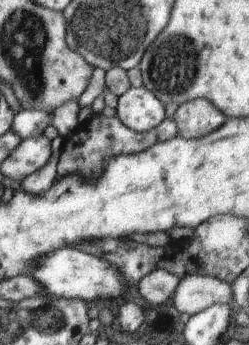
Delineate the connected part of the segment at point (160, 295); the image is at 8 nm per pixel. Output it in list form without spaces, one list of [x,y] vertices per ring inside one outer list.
[[[164,267],[152,270],[137,282],[138,292],[153,305],[170,302],[179,283],[179,277]]]

